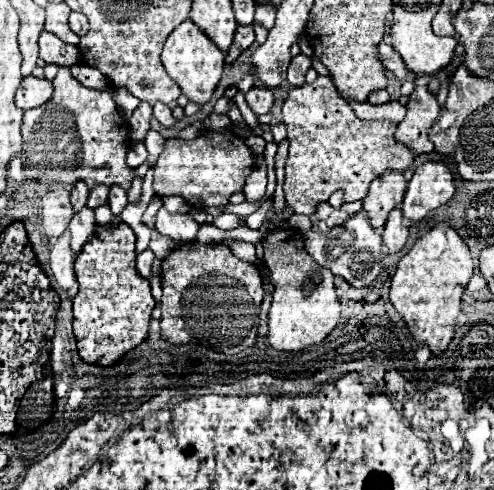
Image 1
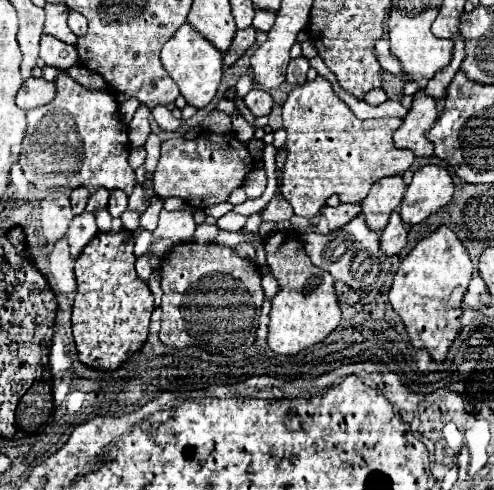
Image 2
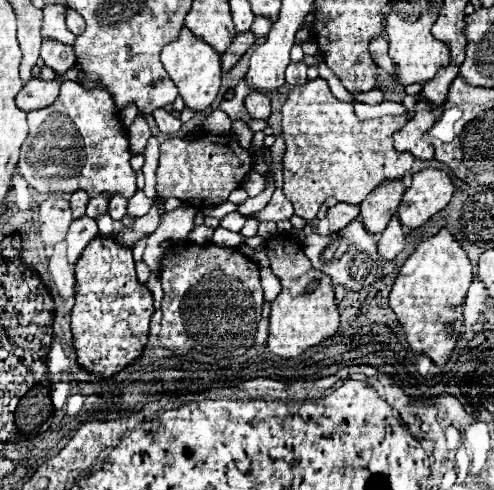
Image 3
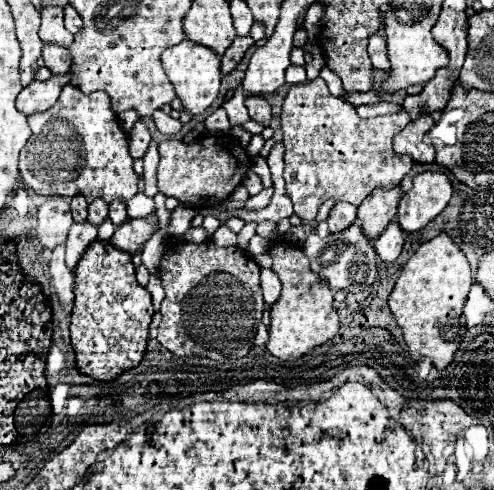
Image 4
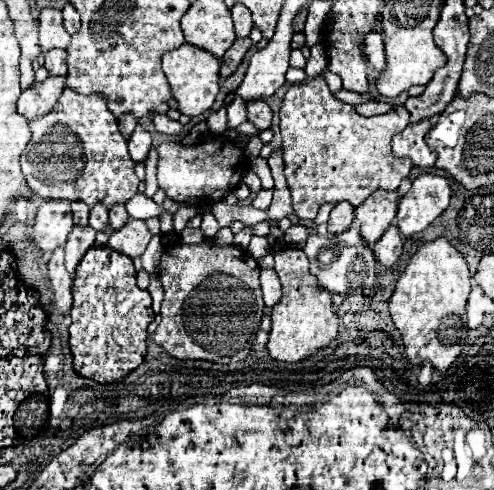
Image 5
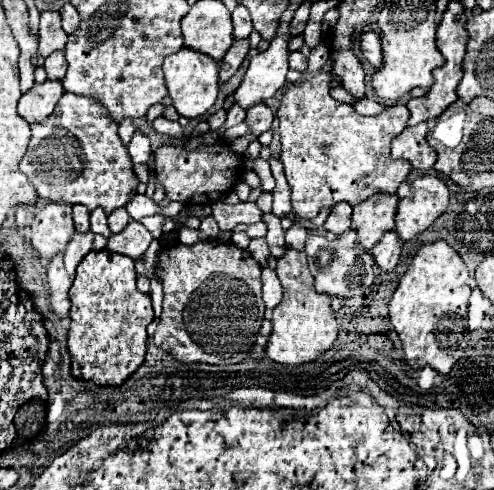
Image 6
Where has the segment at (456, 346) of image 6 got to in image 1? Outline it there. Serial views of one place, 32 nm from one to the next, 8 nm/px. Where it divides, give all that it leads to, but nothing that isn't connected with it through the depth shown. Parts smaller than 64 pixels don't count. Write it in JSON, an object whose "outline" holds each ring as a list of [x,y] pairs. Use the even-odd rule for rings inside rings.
{"outline":[[[438,222],[432,230],[416,240],[406,256],[398,262],[398,268],[392,276],[390,300],[406,320],[414,340],[418,344],[428,344],[434,354],[446,350],[448,342],[454,336],[460,314],[460,298],[472,276],[472,258],[468,244],[460,234],[444,222]]]}

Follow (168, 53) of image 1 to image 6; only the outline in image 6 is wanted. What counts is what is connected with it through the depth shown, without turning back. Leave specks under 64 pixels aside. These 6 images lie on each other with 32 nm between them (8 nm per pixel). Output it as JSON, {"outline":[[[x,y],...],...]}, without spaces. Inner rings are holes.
{"outline":[[[184,46],[178,52],[168,54],[164,58],[162,68],[164,68],[164,78],[166,78],[170,98],[180,116],[196,118],[212,108],[218,96],[218,62],[212,60],[212,56]]]}

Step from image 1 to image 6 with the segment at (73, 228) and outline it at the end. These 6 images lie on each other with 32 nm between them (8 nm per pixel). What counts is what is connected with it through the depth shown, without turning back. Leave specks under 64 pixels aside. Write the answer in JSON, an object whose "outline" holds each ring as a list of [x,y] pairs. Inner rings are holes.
{"outline":[[[76,230],[74,236],[70,238],[70,242],[66,246],[66,252],[64,252],[64,264],[66,264],[66,270],[68,270],[70,276],[74,276],[74,270],[80,264],[80,260],[88,254],[88,250],[92,250],[92,242],[94,242],[92,230],[88,230],[86,234]]]}

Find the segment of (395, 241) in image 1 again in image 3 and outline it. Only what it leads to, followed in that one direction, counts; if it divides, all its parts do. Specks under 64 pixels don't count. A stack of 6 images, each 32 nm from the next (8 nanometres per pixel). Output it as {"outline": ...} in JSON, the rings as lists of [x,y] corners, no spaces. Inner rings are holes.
{"outline":[[[394,214],[390,218],[390,224],[386,226],[386,230],[380,234],[378,252],[382,258],[392,260],[398,256],[398,252],[404,248],[404,244],[406,244],[406,230],[400,224],[400,218]]]}

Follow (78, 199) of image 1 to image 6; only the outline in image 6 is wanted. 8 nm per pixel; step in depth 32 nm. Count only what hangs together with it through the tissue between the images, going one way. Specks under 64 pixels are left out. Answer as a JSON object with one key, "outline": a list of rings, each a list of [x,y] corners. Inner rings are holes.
{"outline":[[[76,204],[76,206],[72,206],[72,210],[74,210],[76,228],[80,232],[86,232],[90,228],[90,212],[88,212],[88,208],[84,204]]]}

